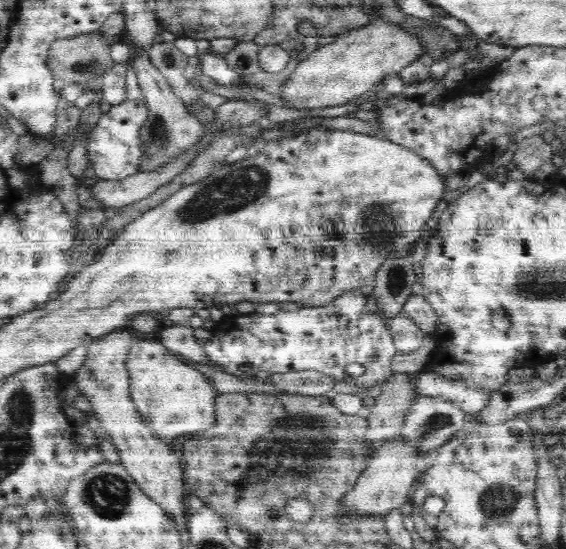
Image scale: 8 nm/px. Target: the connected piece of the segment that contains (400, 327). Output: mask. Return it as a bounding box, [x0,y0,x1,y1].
[388,312,427,352]

